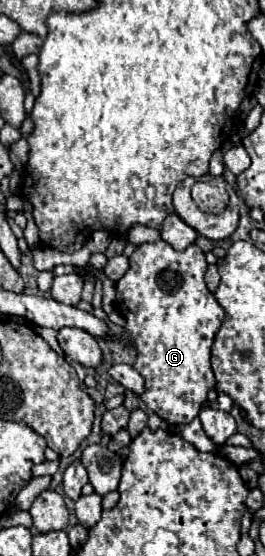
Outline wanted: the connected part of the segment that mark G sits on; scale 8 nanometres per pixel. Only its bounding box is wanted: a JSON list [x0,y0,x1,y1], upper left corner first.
[115,240,225,426]

